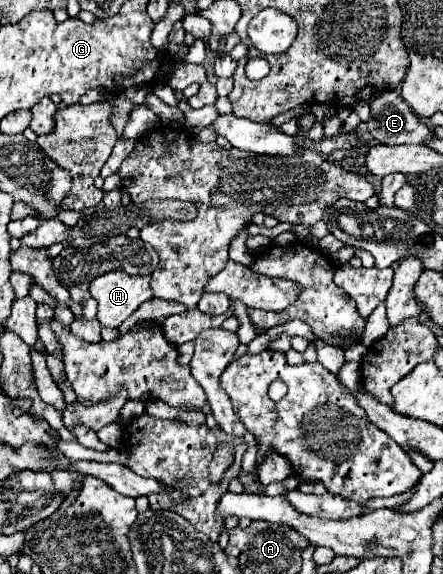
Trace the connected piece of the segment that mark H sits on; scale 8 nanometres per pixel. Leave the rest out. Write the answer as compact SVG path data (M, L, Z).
M110 271L90 283L90 295L98 301L98 321L102 327L118 327L140 303L152 299L150 277Z

